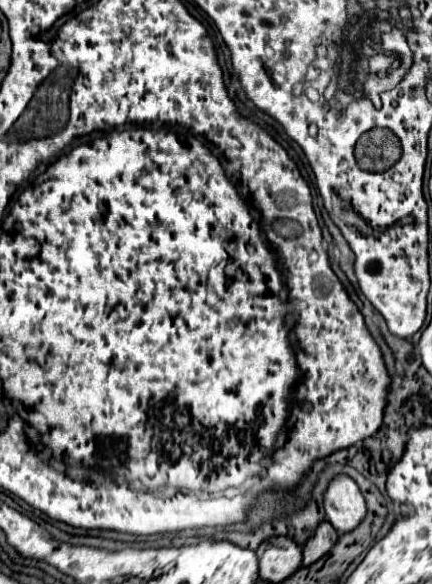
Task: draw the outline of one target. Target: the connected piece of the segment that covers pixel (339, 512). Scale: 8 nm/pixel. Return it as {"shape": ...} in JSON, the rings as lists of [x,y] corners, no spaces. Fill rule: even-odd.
{"shape":[[[339,473],[329,481],[323,493],[323,507],[329,523],[341,533],[355,529],[367,511],[357,483],[345,473]]]}

